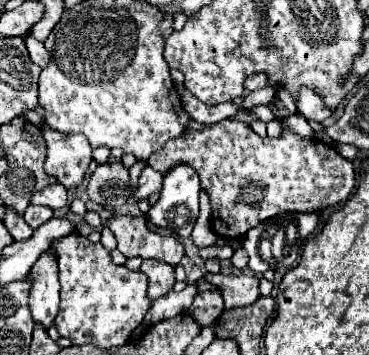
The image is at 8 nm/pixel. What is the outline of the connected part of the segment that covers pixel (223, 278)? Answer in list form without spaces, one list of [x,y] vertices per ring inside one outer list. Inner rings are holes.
[[[207,273],[203,279],[221,287],[221,293],[225,299],[223,311],[231,311],[233,307],[245,307],[259,299],[259,279],[255,275],[235,276]]]

